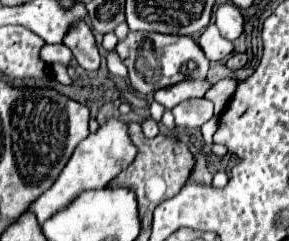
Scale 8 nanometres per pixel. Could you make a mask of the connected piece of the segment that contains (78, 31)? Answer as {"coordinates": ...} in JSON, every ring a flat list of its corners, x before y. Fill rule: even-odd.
{"coordinates":[[75,22,71,26,71,30,67,32,63,44,71,48,75,60,79,62,81,68,85,68,87,71,96,71,100,67,101,57,95,36,85,22]]}

